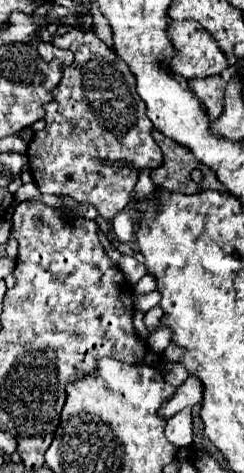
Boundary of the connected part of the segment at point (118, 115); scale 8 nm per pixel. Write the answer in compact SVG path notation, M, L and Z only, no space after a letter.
M87 17L87 19L83 19L83 21L77 19L77 25L73 25L67 33L53 37L53 43L55 43L55 45L69 45L69 49L75 53L75 59L73 59L73 63L63 71L63 79L61 79L61 83L57 85L57 89L53 91L53 101L45 105L45 111L47 111L47 113L45 113L47 127L45 127L43 131L33 133L33 137L31 137L31 141L29 141L29 149L27 149L27 159L29 159L29 165L31 165L31 175L33 175L35 183L39 185L41 193L49 193L49 195L69 195L69 197L73 197L75 201L89 201L89 203L93 203L93 205L97 207L97 211L99 211L99 215L101 215L103 219L111 221L117 213L121 213L121 209L125 209L125 207L129 205L129 193L133 191L139 173L141 173L143 169L155 169L155 167L159 167L161 161L163 161L163 155L161 155L159 145L157 145L157 143L153 141L153 137L151 137L153 123L149 121L149 117L147 117L147 113L145 113L145 103L141 101L141 97L139 97L139 93L137 93L135 77L133 77L133 73L127 69L129 65L127 65L125 61L121 61L121 59L117 57L117 53L115 53L113 49L109 49L109 47L95 35L91 21L93 21L93 17Z

